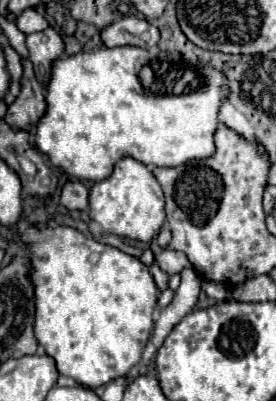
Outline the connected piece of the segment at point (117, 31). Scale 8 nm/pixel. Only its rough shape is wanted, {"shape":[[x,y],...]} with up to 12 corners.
{"shape":[[123,16],[101,32],[105,46],[153,48],[159,30]]}

